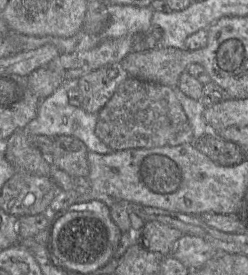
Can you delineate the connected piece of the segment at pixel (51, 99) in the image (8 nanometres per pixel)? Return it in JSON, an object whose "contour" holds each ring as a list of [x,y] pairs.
{"contour":[[[64,82],[50,96],[41,100],[36,117],[29,122],[25,130],[28,135],[44,135],[57,137],[61,135],[73,136],[82,141],[87,149],[99,154],[110,154],[113,150],[104,144],[95,134],[98,121],[97,113],[88,113],[80,106],[72,106],[68,100],[68,91],[76,82]]]}

